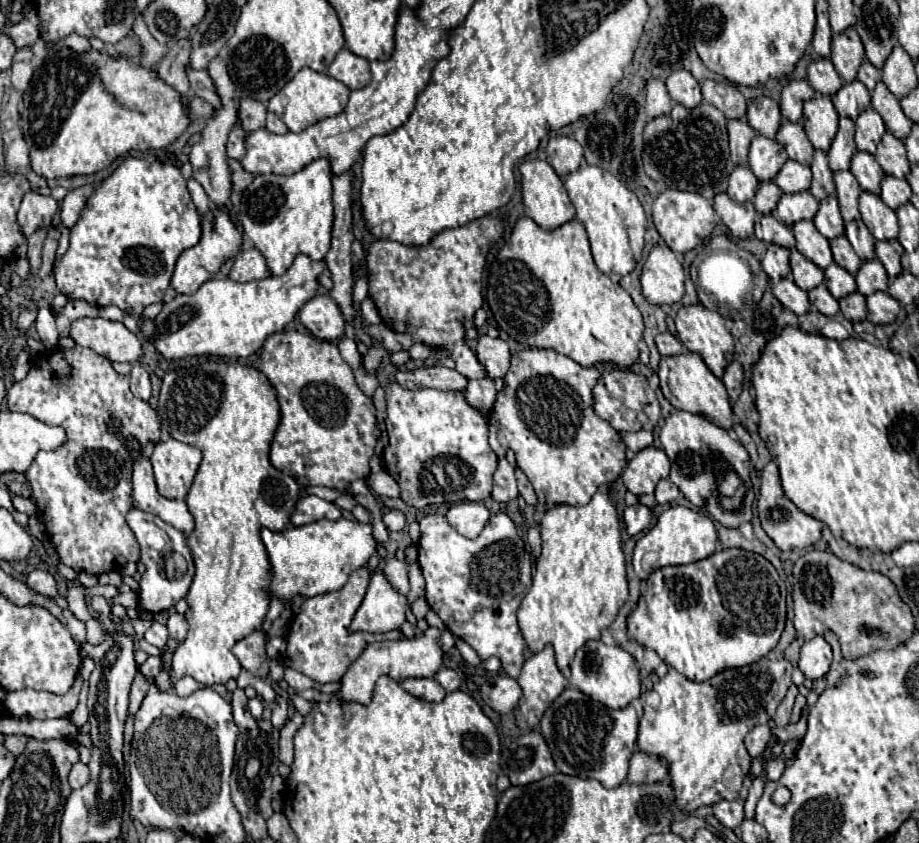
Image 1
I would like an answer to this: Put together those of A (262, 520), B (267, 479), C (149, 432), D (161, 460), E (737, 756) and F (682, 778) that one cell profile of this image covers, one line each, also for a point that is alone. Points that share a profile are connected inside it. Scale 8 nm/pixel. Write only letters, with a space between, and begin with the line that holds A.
A B
C
D
E F

